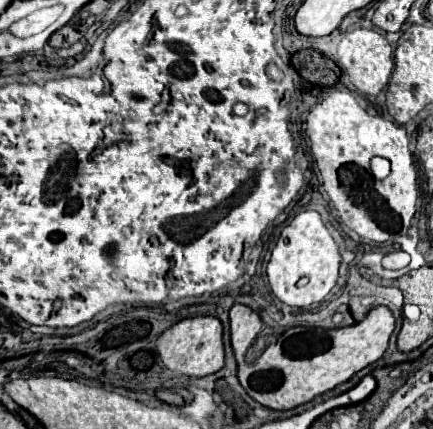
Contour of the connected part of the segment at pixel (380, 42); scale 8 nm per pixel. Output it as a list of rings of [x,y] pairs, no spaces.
[[[354,29],[344,35],[344,39],[338,45],[340,63],[346,69],[352,85],[362,95],[378,95],[390,81],[394,59],[392,59],[392,47],[386,41],[386,37],[372,29]]]

